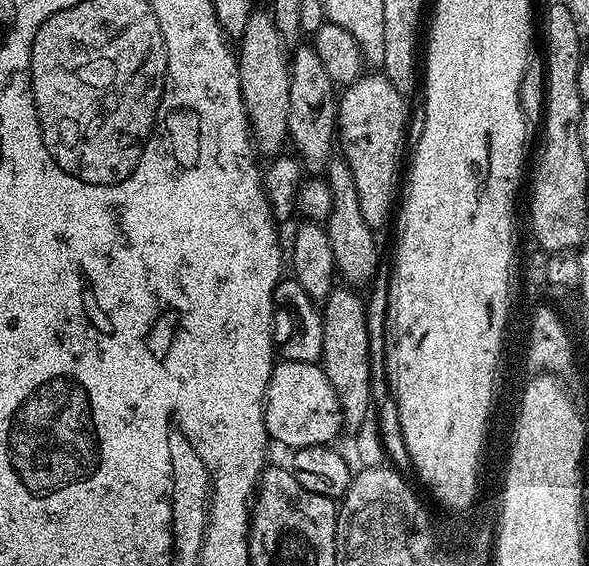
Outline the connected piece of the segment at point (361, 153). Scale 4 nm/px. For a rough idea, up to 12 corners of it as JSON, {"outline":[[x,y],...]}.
{"outline":[[383,73],[337,99],[337,147],[380,229],[404,170],[408,100]]}

